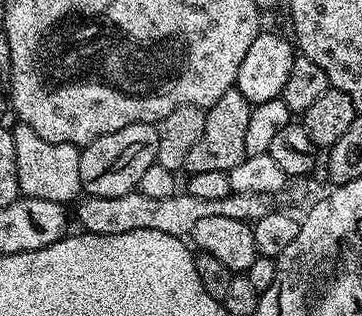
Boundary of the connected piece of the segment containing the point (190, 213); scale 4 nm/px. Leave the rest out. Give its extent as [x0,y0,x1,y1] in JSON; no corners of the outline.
[76,191,271,239]

